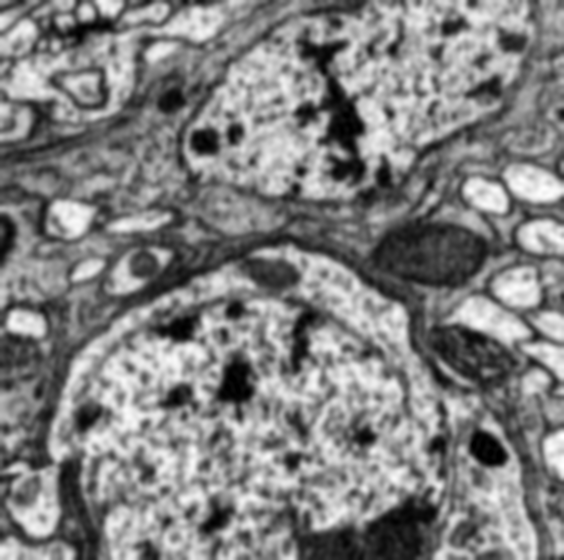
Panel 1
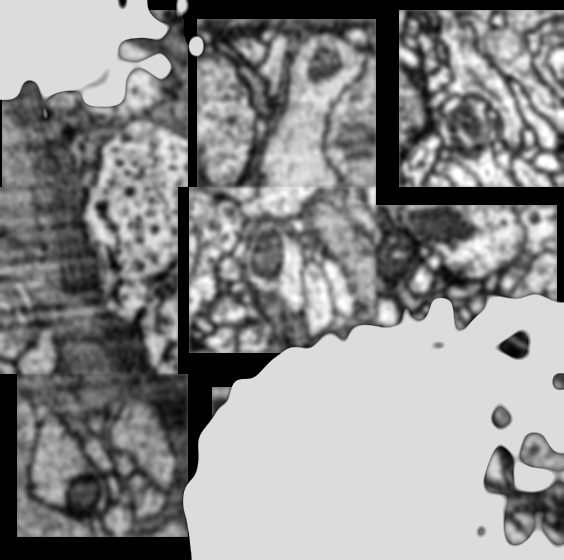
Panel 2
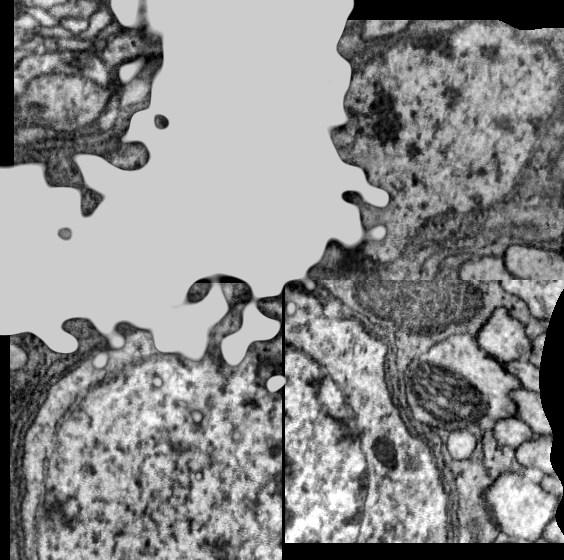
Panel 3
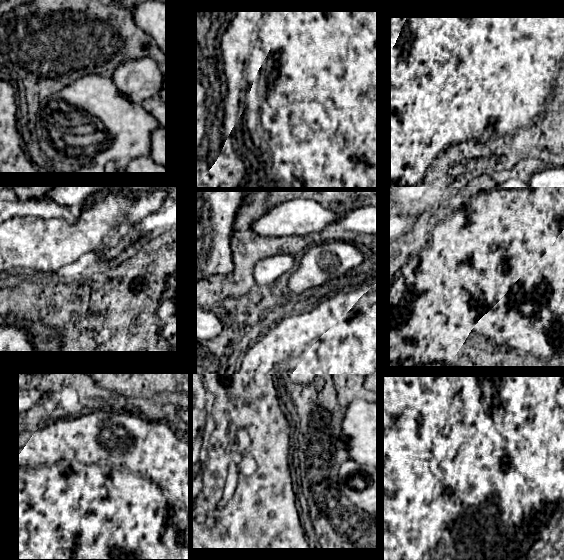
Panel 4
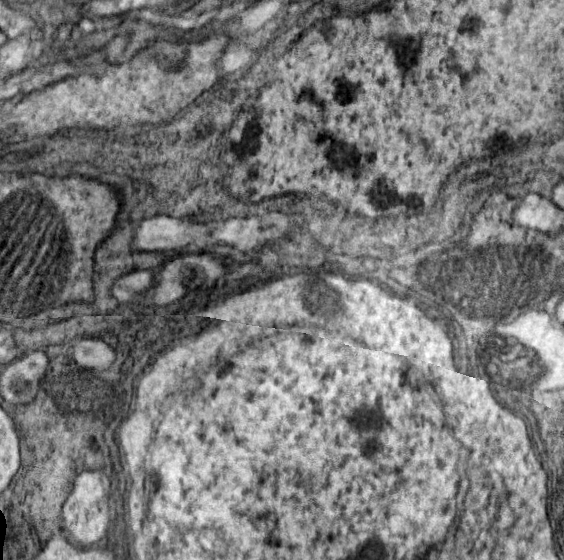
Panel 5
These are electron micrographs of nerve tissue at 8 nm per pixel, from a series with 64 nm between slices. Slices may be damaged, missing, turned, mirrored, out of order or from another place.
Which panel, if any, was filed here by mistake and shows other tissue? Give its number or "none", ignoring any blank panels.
2

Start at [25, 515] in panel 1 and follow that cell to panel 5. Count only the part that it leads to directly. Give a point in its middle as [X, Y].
[87, 515]

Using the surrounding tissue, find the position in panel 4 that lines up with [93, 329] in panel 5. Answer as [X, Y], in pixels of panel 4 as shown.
[205, 302]

